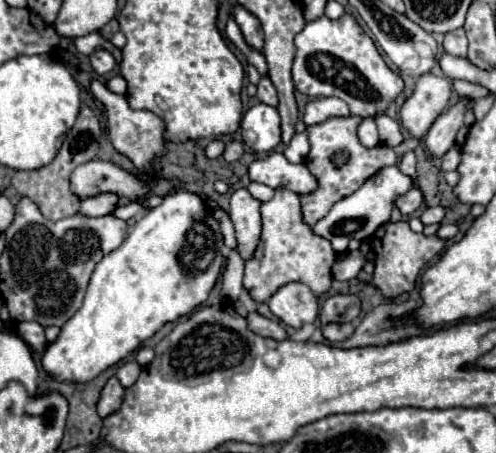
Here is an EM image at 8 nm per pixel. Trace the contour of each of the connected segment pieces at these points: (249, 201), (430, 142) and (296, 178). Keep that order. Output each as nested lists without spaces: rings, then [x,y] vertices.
[[[237,189],[231,197],[229,215],[235,225],[237,235],[237,251],[239,255],[249,261],[255,253],[255,245],[259,245],[259,233],[261,233],[261,201],[249,195],[247,189]]]
[[[457,101],[453,107],[443,111],[425,135],[425,147],[433,157],[445,155],[455,145],[455,133],[463,127],[469,101]]]
[[[271,153],[265,159],[257,159],[249,165],[249,179],[269,185],[269,187],[287,187],[287,189],[299,189],[301,193],[311,193],[317,189],[315,177],[309,173],[309,169],[299,163],[289,163],[283,153]]]

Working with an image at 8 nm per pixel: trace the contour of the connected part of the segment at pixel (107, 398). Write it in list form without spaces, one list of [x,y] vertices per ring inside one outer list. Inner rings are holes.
[[[111,377],[103,391],[101,391],[101,397],[99,397],[99,405],[97,405],[97,413],[101,417],[107,417],[109,413],[117,411],[119,405],[121,405],[121,397],[123,397],[123,385],[119,383],[117,377]]]

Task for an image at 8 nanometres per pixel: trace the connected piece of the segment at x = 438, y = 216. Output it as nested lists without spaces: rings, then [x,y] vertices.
[[[437,205],[437,207],[427,207],[427,209],[421,213],[421,221],[423,221],[425,225],[429,225],[429,223],[439,223],[439,221],[443,221],[443,217],[445,217],[445,207],[441,207],[441,205]]]

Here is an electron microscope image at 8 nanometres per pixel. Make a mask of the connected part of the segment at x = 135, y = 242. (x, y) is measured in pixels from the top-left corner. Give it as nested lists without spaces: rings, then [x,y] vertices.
[[[179,189],[177,193],[167,195],[163,203],[151,209],[143,219],[139,219],[121,247],[103,257],[103,261],[99,261],[95,267],[83,307],[61,327],[57,341],[47,347],[43,367],[59,381],[91,381],[107,367],[125,359],[139,347],[141,341],[153,337],[165,323],[175,321],[201,305],[221,275],[225,261],[221,227],[219,221],[209,213],[209,207],[197,193]]]

